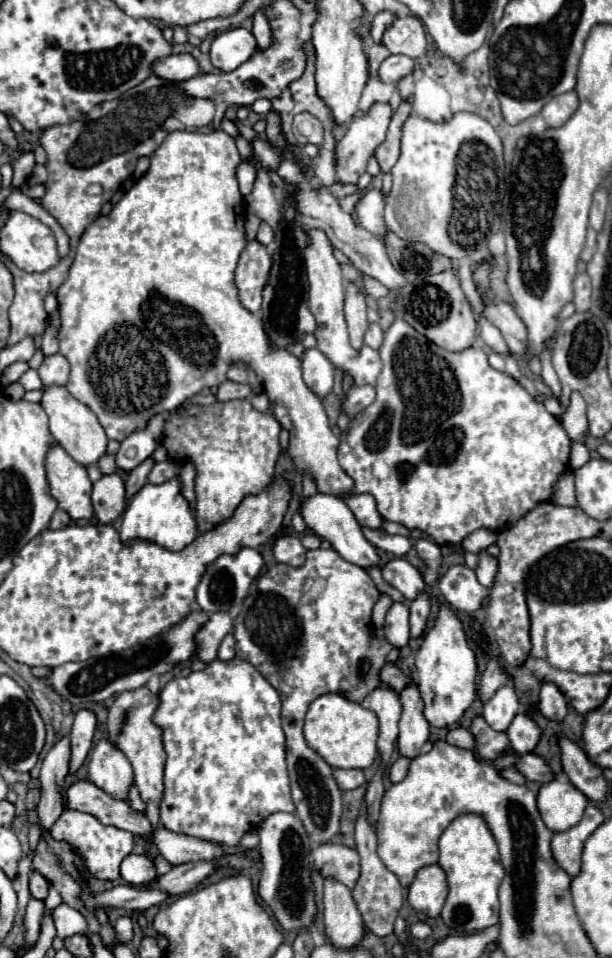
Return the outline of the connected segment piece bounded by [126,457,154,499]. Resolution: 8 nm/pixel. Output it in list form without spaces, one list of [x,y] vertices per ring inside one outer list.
[[[148,457],[148,459],[142,461],[136,469],[130,471],[130,475],[128,475],[128,479],[126,479],[126,493],[128,493],[128,499],[132,499],[132,497],[146,485],[146,477],[148,477],[152,465],[154,465],[154,459]]]

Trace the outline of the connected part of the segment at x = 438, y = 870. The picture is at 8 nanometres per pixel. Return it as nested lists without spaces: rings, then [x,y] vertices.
[[[426,865],[416,873],[408,889],[408,903],[428,917],[438,917],[448,897],[446,875],[440,865]]]

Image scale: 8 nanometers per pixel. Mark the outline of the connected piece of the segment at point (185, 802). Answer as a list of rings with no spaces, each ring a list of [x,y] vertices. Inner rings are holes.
[[[238,657],[230,659],[230,661],[212,661],[208,663],[202,671],[194,671],[188,677],[178,677],[172,679],[170,683],[166,683],[166,687],[160,691],[160,707],[154,713],[154,721],[156,725],[162,727],[162,743],[166,749],[166,767],[164,767],[164,797],[160,803],[160,823],[174,833],[182,833],[182,835],[192,835],[198,839],[208,839],[208,841],[216,841],[216,843],[226,843],[226,845],[238,845],[240,839],[248,833],[258,829],[258,825],[276,811],[290,811],[294,813],[294,803],[290,797],[290,779],[288,779],[288,771],[286,771],[286,735],[282,729],[282,701],[278,691],[264,679],[264,675],[250,665],[248,661],[242,661]]]

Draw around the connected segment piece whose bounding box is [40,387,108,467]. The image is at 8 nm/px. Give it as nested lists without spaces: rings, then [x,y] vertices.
[[[44,387],[44,397],[42,397],[40,405],[48,413],[50,433],[58,441],[58,445],[62,445],[66,449],[66,453],[82,467],[96,465],[100,461],[100,457],[106,453],[108,437],[106,437],[104,427],[98,421],[98,417],[90,411],[90,407],[86,407],[78,399],[74,399],[66,391],[66,387],[50,387],[50,389]]]

